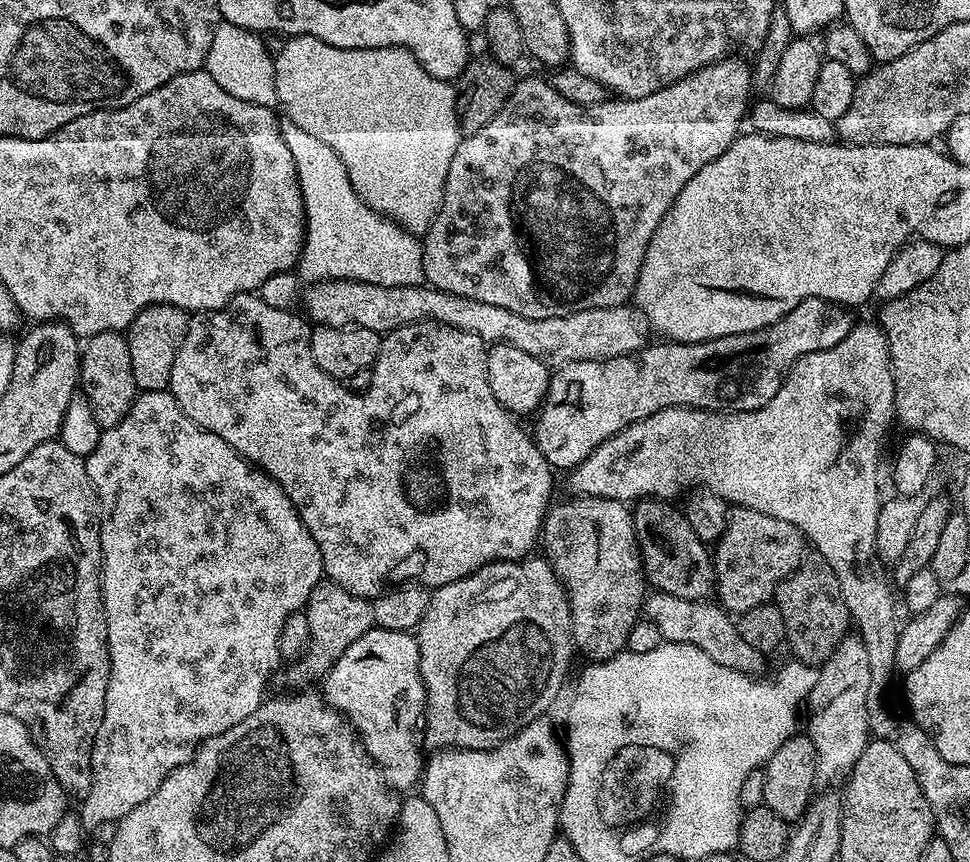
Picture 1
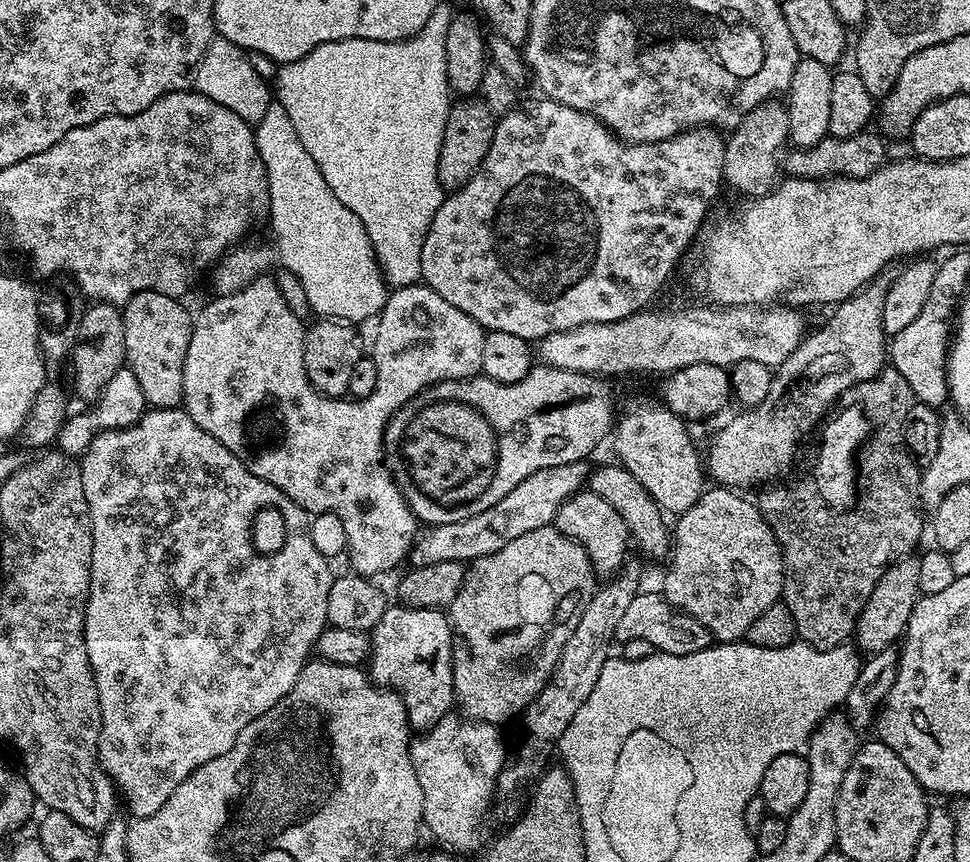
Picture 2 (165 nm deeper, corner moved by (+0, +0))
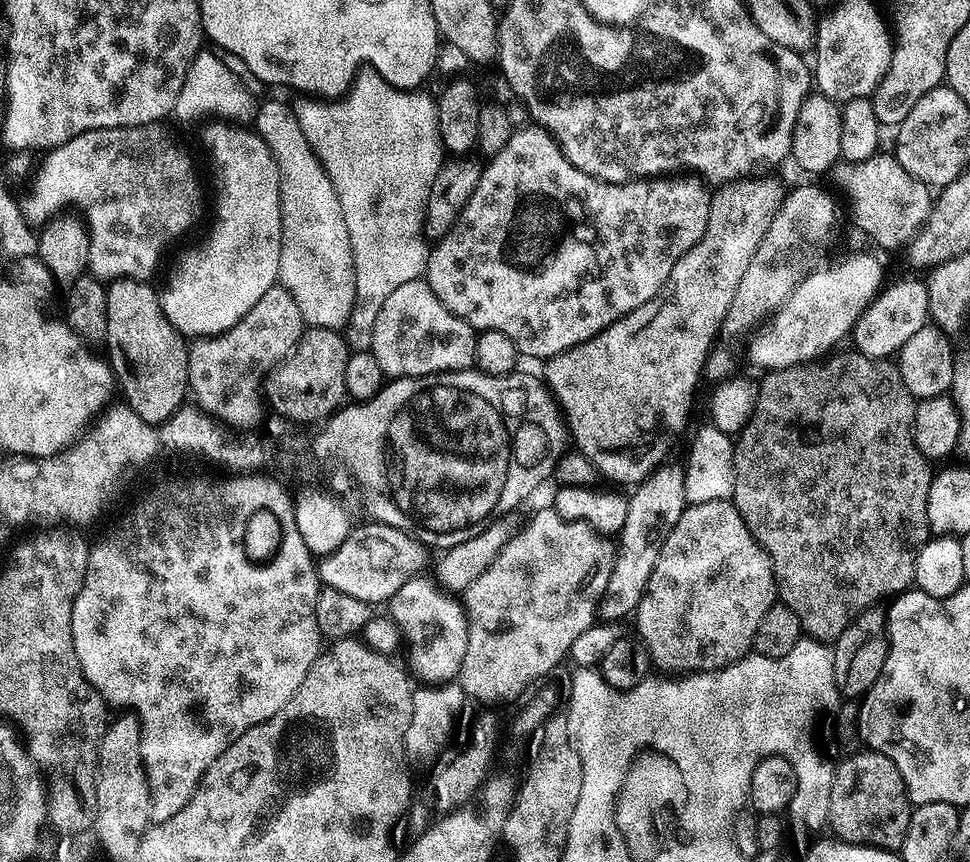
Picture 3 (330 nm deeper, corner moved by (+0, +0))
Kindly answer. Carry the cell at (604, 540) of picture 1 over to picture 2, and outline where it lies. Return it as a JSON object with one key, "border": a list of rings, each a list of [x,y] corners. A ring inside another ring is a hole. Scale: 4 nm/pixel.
{"border":[[[589,490],[574,493],[556,512],[554,527],[584,547],[592,563],[592,569],[601,577],[611,577],[624,567],[626,563],[624,554],[628,550],[628,544],[630,545],[628,526],[618,511],[598,494]]]}

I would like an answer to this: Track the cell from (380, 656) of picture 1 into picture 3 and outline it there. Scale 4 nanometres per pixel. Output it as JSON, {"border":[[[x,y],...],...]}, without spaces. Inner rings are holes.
{"border":[[[416,574],[394,593],[390,607],[392,621],[400,627],[406,648],[408,644],[411,671],[416,671],[424,682],[455,681],[460,674],[462,658],[466,658],[468,617],[463,603],[455,595],[445,592],[435,579],[423,580]]]}

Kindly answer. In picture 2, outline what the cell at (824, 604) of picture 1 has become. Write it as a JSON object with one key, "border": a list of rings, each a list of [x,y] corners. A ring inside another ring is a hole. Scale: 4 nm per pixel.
{"border":[[[891,366],[881,368],[874,378],[854,385],[846,395],[841,397],[838,406],[841,410],[831,413],[832,418],[827,422],[820,440],[820,450],[816,456],[816,465],[812,468],[809,476],[804,476],[801,480],[796,480],[793,484],[785,482],[772,482],[759,489],[760,497],[755,497],[754,503],[764,515],[764,520],[770,526],[774,538],[780,547],[780,553],[784,559],[784,591],[782,602],[794,614],[794,626],[797,637],[803,643],[814,646],[818,650],[830,650],[839,644],[845,643],[856,631],[856,619],[862,614],[866,606],[866,598],[874,594],[874,586],[878,586],[878,578],[882,578],[890,565],[897,560],[904,559],[905,556],[913,555],[917,550],[916,543],[920,540],[920,535],[925,535],[926,520],[920,517],[922,505],[920,502],[920,478],[922,475],[921,465],[915,456],[908,451],[908,445],[904,443],[904,423],[908,421],[908,411],[913,404],[917,403],[916,396],[910,390],[910,382],[898,374],[898,370]]]}

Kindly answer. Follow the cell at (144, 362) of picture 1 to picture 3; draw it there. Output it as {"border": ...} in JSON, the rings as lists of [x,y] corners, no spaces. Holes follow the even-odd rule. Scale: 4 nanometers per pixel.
{"border":[[[113,280],[107,285],[106,359],[118,392],[124,395],[127,411],[142,422],[165,424],[189,395],[188,349],[185,337],[164,317],[157,289],[142,280]]]}

